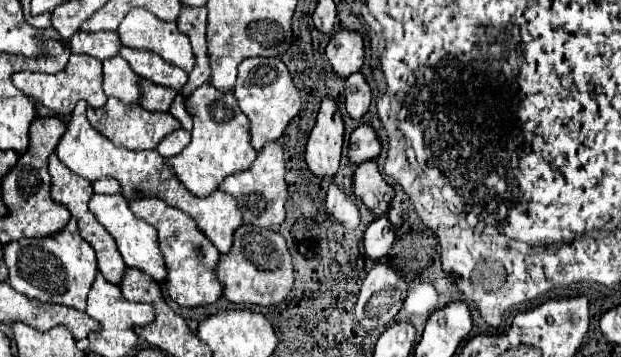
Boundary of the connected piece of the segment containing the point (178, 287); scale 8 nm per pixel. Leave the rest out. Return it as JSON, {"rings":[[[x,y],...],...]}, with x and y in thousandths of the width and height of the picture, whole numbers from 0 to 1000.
{"rings":[[[229,555],[213,560],[209,588],[245,627],[254,650],[254,683],[258,706],[267,734],[267,812],[280,846],[290,857],[319,857],[319,852],[341,852],[357,829],[357,796],[348,773],[348,739],[354,723],[354,706],[345,695],[341,678],[322,650],[316,622],[296,599],[293,588],[283,588],[271,577],[264,560],[254,555]]]}

